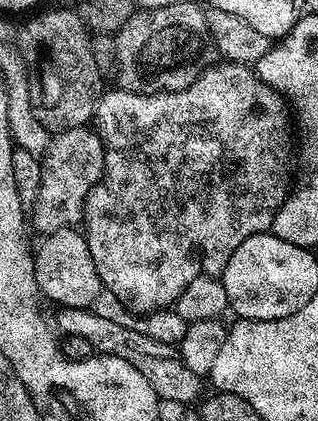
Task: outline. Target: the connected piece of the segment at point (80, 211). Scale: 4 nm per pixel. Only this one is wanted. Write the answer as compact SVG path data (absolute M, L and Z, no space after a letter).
M90 127L72 128L56 133L49 149L40 157L39 198L31 209L31 224L48 234L64 228L77 228L85 218L85 203L93 187L105 175L105 148L97 143L97 133Z

